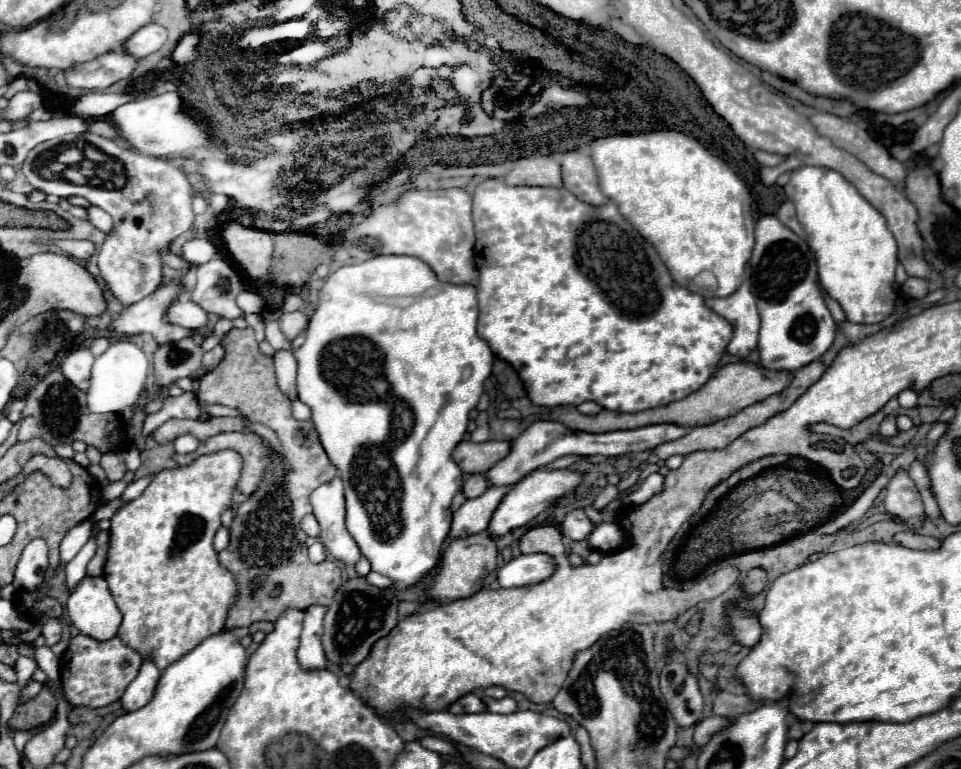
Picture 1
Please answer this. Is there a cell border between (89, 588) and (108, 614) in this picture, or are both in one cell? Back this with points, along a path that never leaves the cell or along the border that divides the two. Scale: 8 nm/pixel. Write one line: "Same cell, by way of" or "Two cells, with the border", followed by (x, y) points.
Same cell, by way of (81, 598), (104, 614)

